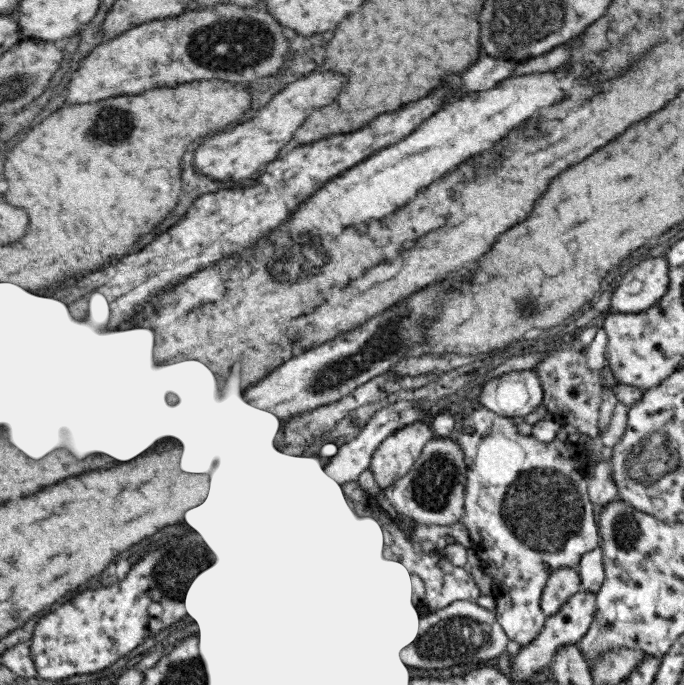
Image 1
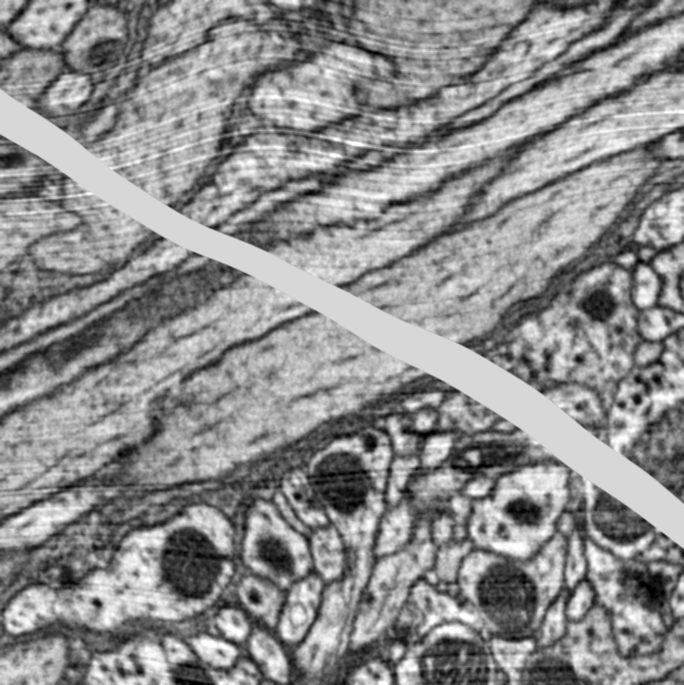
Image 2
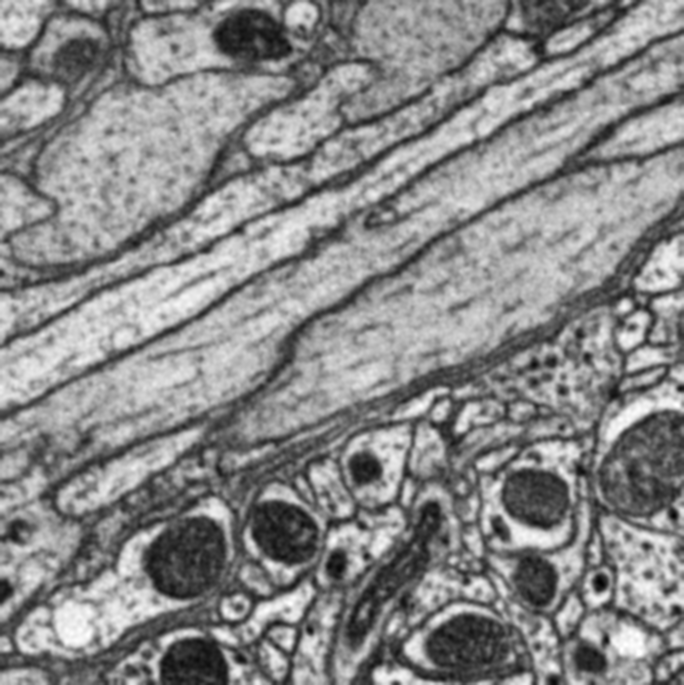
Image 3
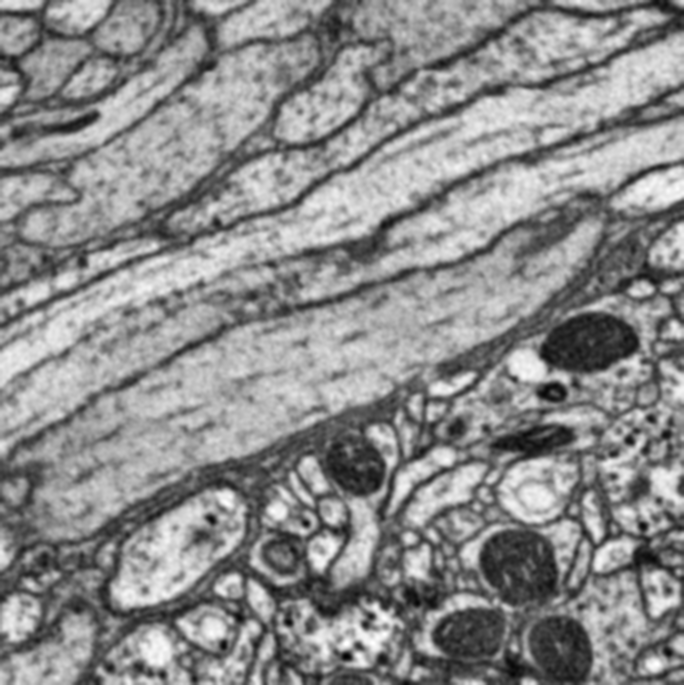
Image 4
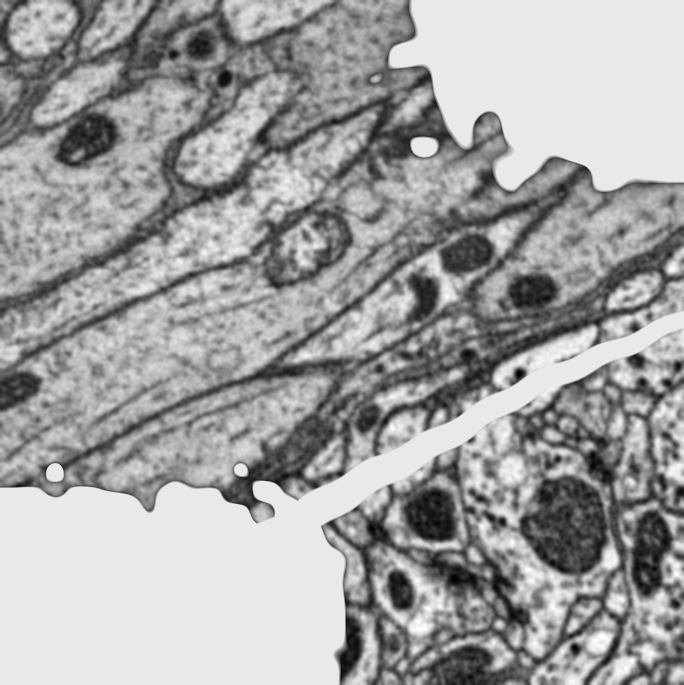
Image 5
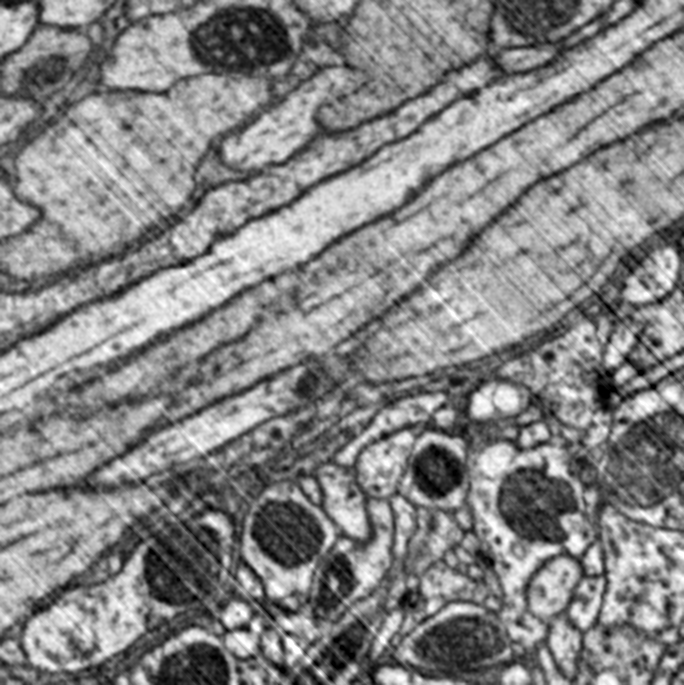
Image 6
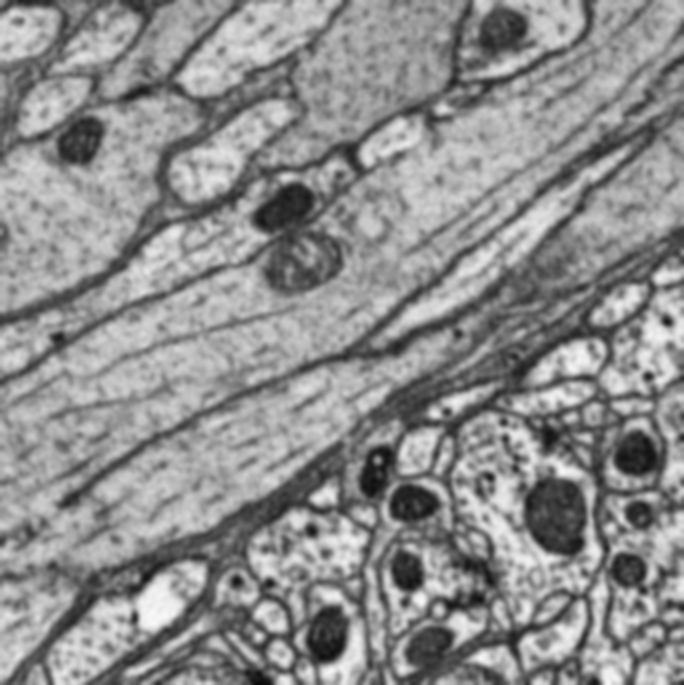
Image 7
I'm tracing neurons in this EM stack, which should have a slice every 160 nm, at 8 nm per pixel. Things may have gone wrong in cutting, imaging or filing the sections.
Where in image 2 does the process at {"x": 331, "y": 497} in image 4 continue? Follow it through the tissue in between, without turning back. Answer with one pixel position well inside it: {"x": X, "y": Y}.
{"x": 327, "y": 551}

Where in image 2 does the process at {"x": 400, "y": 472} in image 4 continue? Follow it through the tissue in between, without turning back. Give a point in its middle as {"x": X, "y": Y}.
{"x": 439, "y": 445}

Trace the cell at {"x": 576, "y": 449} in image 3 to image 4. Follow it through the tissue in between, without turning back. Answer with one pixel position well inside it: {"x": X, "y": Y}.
{"x": 535, "y": 489}

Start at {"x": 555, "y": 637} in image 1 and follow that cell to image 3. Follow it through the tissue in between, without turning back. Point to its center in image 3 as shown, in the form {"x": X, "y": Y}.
{"x": 595, "y": 588}

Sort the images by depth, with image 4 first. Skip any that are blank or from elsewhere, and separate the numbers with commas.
4, 2, 3, 6, 1, 5, 7

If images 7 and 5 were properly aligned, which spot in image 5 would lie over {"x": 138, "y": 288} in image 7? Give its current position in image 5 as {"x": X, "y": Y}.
{"x": 125, "y": 285}

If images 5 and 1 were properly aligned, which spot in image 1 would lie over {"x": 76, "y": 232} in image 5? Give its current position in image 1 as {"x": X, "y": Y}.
{"x": 94, "y": 231}

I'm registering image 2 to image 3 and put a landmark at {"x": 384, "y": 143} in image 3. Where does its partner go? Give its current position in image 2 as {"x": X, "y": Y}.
{"x": 384, "y": 141}

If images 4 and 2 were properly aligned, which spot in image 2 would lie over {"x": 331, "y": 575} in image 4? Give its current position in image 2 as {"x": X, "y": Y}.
{"x": 324, "y": 611}

